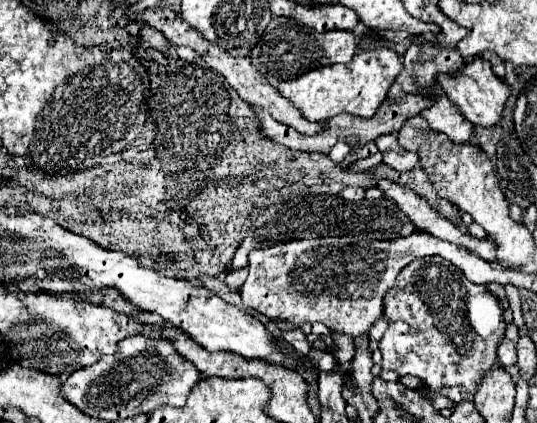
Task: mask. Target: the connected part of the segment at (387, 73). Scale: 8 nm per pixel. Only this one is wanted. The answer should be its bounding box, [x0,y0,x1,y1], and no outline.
[278,46,402,122]

